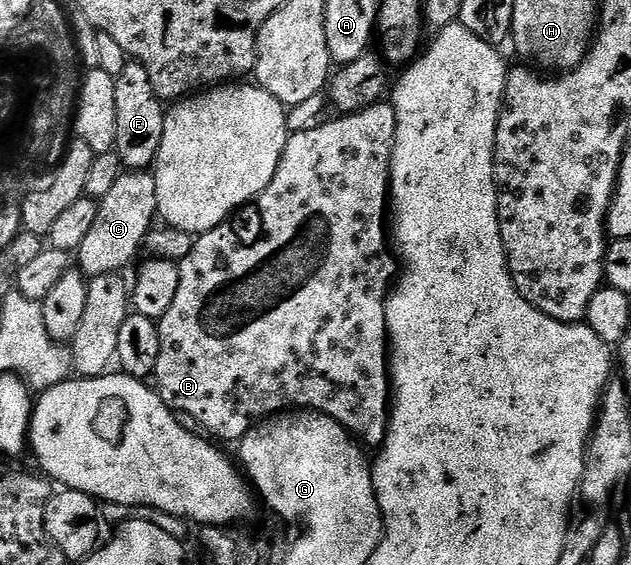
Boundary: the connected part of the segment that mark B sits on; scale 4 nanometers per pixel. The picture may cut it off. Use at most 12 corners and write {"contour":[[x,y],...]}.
{"contour":[[393,103],[287,135],[157,321],[171,412],[237,442],[392,407]]}

